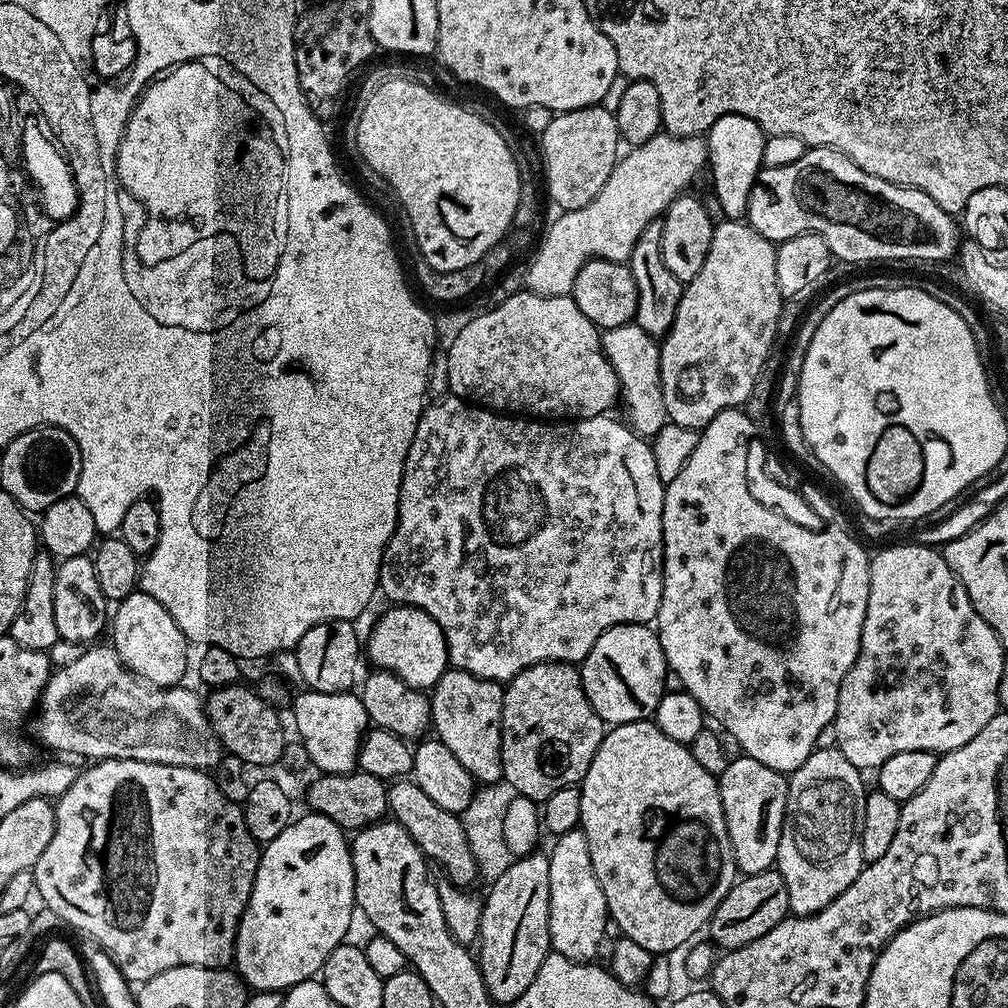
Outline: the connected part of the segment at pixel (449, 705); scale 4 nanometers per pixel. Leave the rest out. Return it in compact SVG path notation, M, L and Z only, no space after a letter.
M449 667L447 672L438 678L436 687L431 689L432 725L435 735L466 766L466 770L477 785L496 784L503 777L502 770L502 706L504 705L504 688L497 681L483 680L469 672Z

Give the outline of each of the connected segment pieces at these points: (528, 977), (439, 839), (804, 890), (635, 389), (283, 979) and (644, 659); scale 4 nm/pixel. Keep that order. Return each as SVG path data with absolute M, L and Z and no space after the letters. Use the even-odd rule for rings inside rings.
M535 850L526 856L513 859L512 865L496 880L491 881L488 896L483 897L481 910L480 933L478 937L478 963L480 973L486 982L486 990L497 1005L507 1006L517 1000L534 982L534 974L542 966L552 947L548 911L550 910L550 862L543 851Z
M401 778L389 783L387 792L391 819L408 831L410 838L414 838L420 851L433 865L440 864L441 870L448 875L445 876L447 883L463 890L471 889L471 884L478 880L478 869L470 850L470 842L466 842L463 819L457 813L442 810L442 806L436 805L411 778Z
M817 747L810 758L806 758L806 762L802 762L802 766L798 766L798 770L787 777L788 801L774 868L786 882L788 910L794 916L812 916L830 906L830 902L834 902L834 898L838 898L838 894L842 894L846 886L858 878L866 863L862 854L862 826L868 792L860 777L863 776L861 769L846 759L846 754L842 754L839 748L824 747Z
M635 322L622 326L607 328L601 333L603 352L607 356L620 382L622 404L626 406L627 421L637 435L653 438L665 425L668 424L665 392L662 390L660 347L657 339L652 337Z
M309 811L307 815L297 815L278 838L263 845L252 893L236 931L235 971L249 989L258 992L284 992L298 982L313 979L332 951L344 943L351 910L356 906L349 837L322 813Z
M619 624L606 630L598 638L598 642L594 642L590 654L579 665L579 669L586 698L608 726L655 717L658 702L666 691L664 675L669 675L670 672L668 663L664 660L659 635L648 624Z

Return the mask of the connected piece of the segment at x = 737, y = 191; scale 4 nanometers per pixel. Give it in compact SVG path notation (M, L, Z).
M726 114L714 122L706 133L706 143L708 145L707 171L712 171L712 192L716 195L716 204L724 211L723 215L730 220L743 221L748 214L748 203L750 194L756 185L756 179L760 169L764 167L764 141L766 134L760 129L760 124L742 114Z

